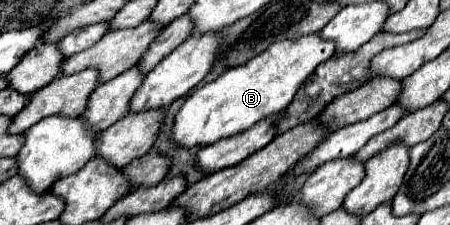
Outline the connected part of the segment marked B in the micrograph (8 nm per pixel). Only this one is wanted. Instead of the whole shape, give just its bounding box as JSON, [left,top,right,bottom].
[172,32,336,146]

